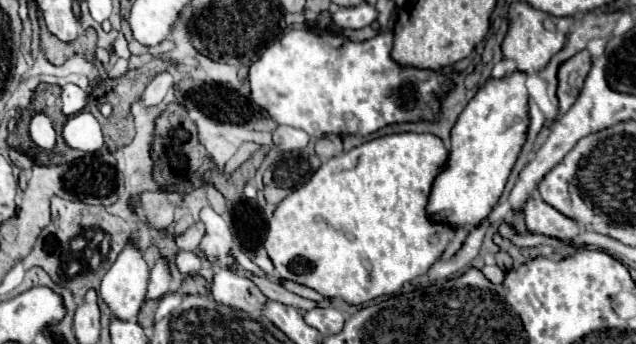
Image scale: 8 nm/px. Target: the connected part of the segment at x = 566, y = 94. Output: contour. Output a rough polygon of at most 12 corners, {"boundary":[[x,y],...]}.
{"boundary":[[579,51],[557,71],[559,119],[579,97],[591,67]]}

